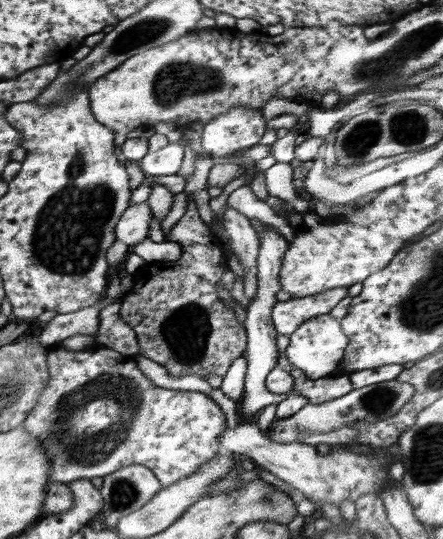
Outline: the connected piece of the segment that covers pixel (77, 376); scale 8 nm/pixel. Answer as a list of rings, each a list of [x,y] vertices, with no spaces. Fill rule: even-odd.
[[[57,346],[48,350],[46,357],[47,368],[49,369],[47,386],[42,390],[37,404],[34,406],[34,409],[30,411],[29,415],[26,416],[21,427],[25,431],[25,434],[35,433],[35,436],[38,436],[39,440],[42,442],[42,447],[45,449],[45,452],[51,461],[49,474],[52,482],[69,484],[70,482],[81,479],[105,477],[106,475],[110,475],[110,473],[118,471],[121,467],[139,463],[150,469],[164,488],[173,483],[178,483],[181,479],[192,475],[199,467],[201,467],[201,465],[214,459],[220,452],[221,435],[227,428],[226,416],[224,416],[222,408],[220,408],[220,406],[218,406],[218,404],[216,404],[216,402],[214,402],[214,400],[207,394],[198,391],[180,391],[158,387],[140,371],[138,366],[136,366],[134,355],[127,356],[126,354],[114,351],[114,349],[90,346],[84,350],[72,351]]]

